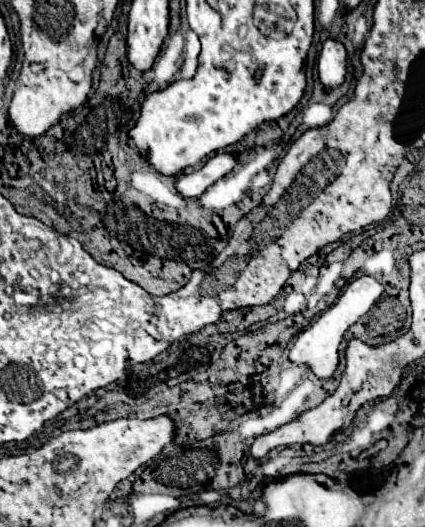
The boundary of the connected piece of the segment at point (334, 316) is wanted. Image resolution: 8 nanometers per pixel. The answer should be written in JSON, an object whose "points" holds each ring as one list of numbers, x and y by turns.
{"points":[[358,277,358,279,354,279,346,287,346,291,338,297,338,301,328,311,324,311,314,321,314,325,306,327,300,333,300,337,296,339,294,347,290,349,290,361,308,365,310,371,316,377,332,377,332,373,338,367,338,347,340,347,340,341,342,341,344,333,350,329,352,323,356,323,362,315,366,315,370,311,370,307,378,301,378,297,382,293,384,293,384,287,376,279,372,279,372,277]]}

